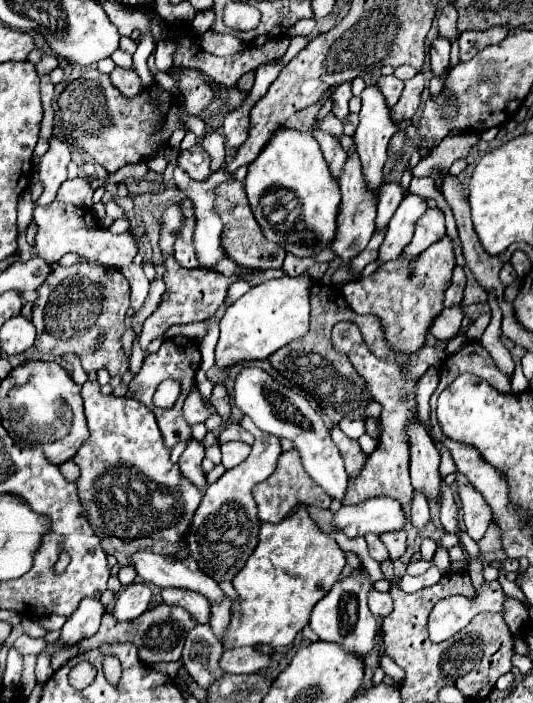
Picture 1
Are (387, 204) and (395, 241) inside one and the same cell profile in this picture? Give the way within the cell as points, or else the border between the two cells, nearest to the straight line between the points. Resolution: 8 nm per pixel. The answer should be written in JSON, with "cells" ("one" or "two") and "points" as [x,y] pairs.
{"cells":"two","points":[[385,231],[392,216],[394,216],[405,197]]}

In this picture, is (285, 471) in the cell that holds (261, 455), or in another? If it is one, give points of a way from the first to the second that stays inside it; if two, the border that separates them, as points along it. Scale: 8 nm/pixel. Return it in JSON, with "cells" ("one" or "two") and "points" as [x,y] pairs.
{"cells":"two","points":[[261,523],[257,515],[257,504],[252,494],[252,488],[256,484],[267,480],[274,473],[277,461],[283,451]]}

